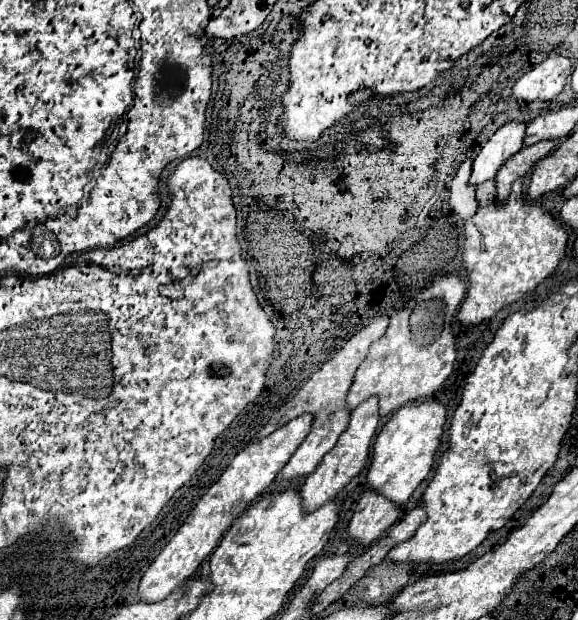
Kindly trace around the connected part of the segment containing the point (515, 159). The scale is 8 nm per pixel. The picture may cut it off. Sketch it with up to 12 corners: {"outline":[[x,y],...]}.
{"outline":[[554,141],[522,147],[496,175],[498,201],[552,149]]}

